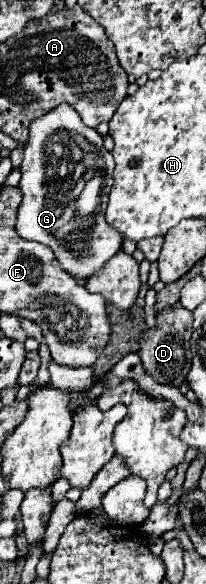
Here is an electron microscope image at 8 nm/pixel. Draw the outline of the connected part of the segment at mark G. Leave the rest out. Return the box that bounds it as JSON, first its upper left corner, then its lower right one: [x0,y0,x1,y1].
[17,104,123,278]

